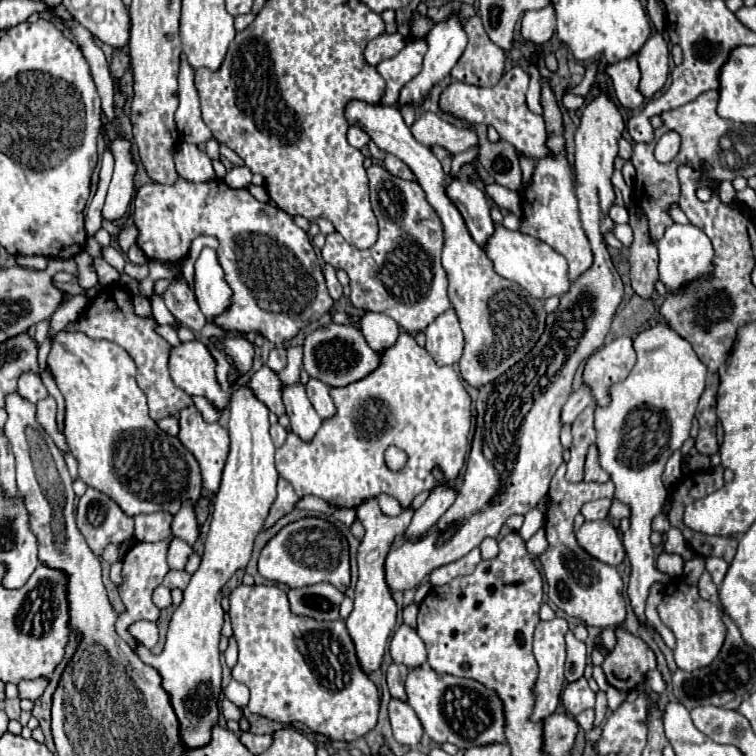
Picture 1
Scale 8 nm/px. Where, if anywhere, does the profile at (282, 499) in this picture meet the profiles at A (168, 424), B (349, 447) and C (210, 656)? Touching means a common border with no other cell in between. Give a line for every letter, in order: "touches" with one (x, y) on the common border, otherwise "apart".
A: apart
B: touches (292, 487)
C: touches (271, 504)

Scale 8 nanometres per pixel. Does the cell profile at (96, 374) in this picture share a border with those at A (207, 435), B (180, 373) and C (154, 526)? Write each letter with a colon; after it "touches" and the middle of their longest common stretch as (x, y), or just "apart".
A: touches (194, 459)
B: apart
C: touches (154, 512)

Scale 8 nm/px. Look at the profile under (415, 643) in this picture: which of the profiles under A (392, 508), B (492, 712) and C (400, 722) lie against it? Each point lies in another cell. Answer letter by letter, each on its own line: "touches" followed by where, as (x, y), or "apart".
A: apart
B: touches (418, 666)
C: apart

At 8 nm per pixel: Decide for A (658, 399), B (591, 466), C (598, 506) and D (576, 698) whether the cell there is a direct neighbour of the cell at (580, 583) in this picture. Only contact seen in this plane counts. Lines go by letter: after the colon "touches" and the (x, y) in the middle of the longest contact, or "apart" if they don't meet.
A: touches (614, 488)
B: touches (596, 482)
C: touches (594, 499)
D: apart

